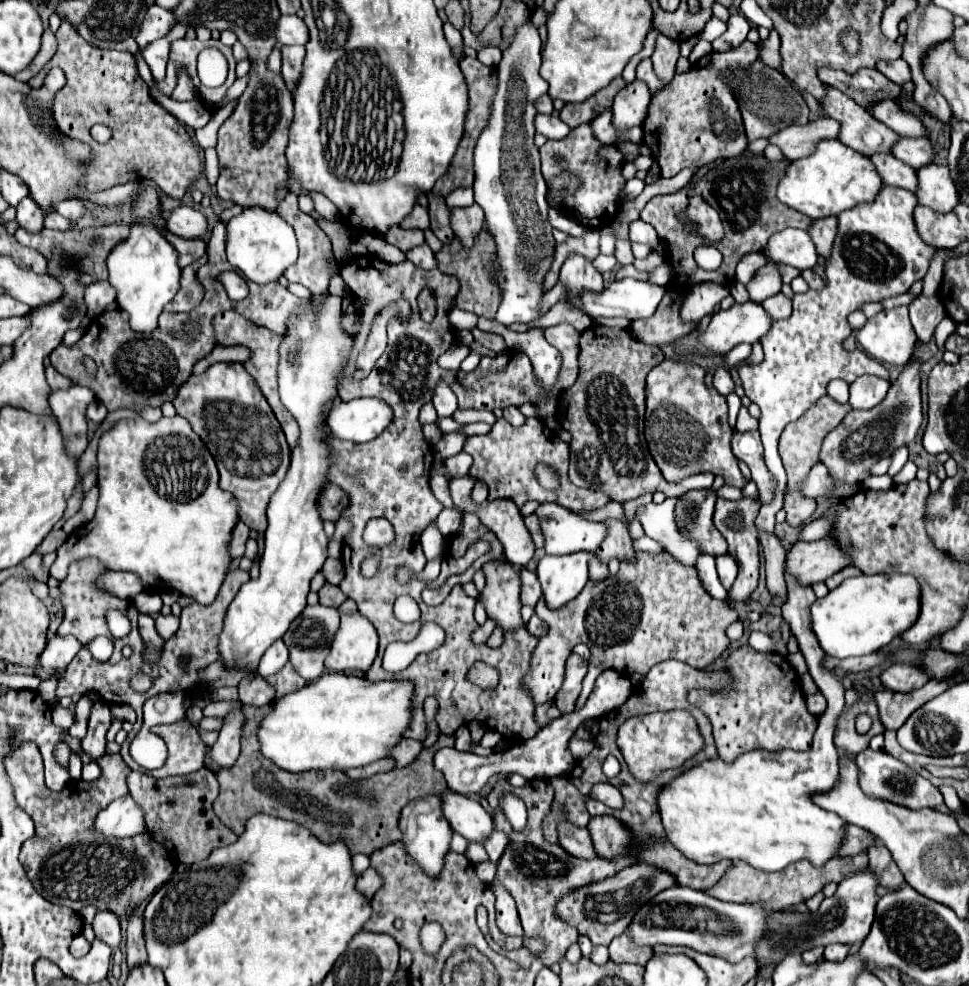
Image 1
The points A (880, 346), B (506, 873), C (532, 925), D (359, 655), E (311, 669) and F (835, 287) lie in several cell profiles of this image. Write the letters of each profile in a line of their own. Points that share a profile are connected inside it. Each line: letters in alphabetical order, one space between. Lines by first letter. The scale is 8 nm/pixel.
A
B C
D
E
F

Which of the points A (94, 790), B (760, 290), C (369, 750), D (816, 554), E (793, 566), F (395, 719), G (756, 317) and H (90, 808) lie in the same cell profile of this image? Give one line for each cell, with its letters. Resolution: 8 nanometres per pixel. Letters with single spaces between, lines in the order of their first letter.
A H
B
C F
D E
G

